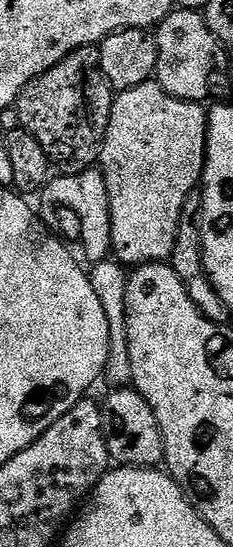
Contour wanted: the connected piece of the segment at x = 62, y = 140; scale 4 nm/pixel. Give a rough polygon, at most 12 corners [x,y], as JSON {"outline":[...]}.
{"outline":[[86,46],[19,94],[62,173],[100,161],[113,91]]}

